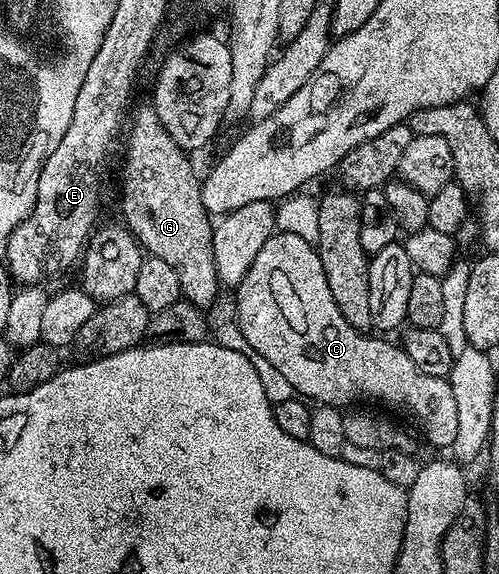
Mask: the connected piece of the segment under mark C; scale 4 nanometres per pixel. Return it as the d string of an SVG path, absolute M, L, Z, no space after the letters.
M279 231L273 233L270 239L266 239L266 243L262 243L262 251L254 255L254 263L250 263L245 277L235 287L234 294L234 321L239 325L242 335L246 335L246 343L250 343L250 347L254 347L254 351L258 351L258 355L262 355L262 359L266 359L266 363L274 367L274 371L280 372L301 398L312 403L337 407L352 407L357 403L377 401L378 404L385 405L380 406L385 410L397 409L398 412L413 417L420 424L420 429L430 444L447 448L454 443L458 414L449 378L418 371L410 355L406 355L399 344L391 345L380 338L383 336L369 335L350 327L350 323L342 319L342 311L338 311L334 295L330 295L330 283L326 283L326 271L322 271L322 259L316 253L313 242L302 239L302 235Z

